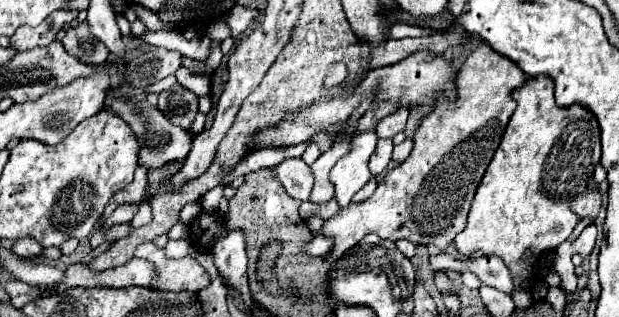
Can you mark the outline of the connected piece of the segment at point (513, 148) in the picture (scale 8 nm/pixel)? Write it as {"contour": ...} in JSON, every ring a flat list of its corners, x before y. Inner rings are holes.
{"contour":[[540,75,528,79,512,93,512,97,518,107,512,113,500,147,496,149,476,189,466,229,456,235,454,245,458,255,466,259,470,259,478,251,484,257,500,257,510,269,514,287,528,291,534,281,534,259,546,249,556,249,562,241,570,237,574,227,580,223,580,217,570,209,570,201,578,197,578,193,586,191,586,185,590,185,594,169,600,163,600,129,588,109,580,105,558,107,554,103,554,83,550,77],[528,251,532,251,532,257,526,257]]}

